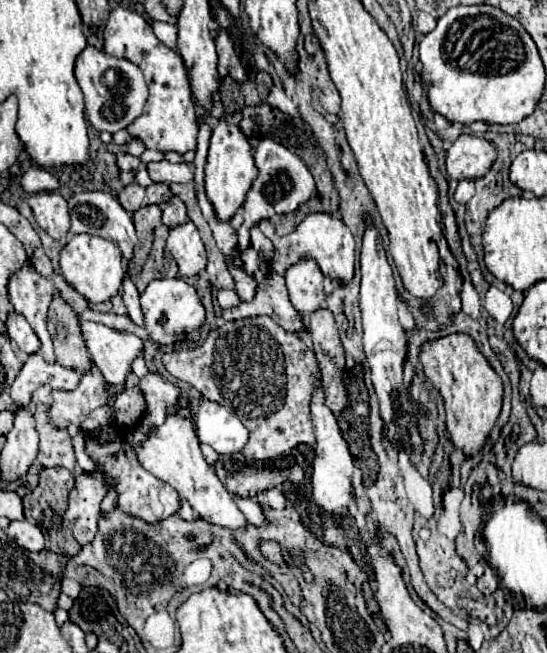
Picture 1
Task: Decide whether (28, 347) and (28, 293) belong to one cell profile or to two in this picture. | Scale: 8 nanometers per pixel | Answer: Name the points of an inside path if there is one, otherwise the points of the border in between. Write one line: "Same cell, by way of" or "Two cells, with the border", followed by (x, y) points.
Two cells, with the border (10, 307), (23, 315), (35, 330), (40, 341), (39, 352)

